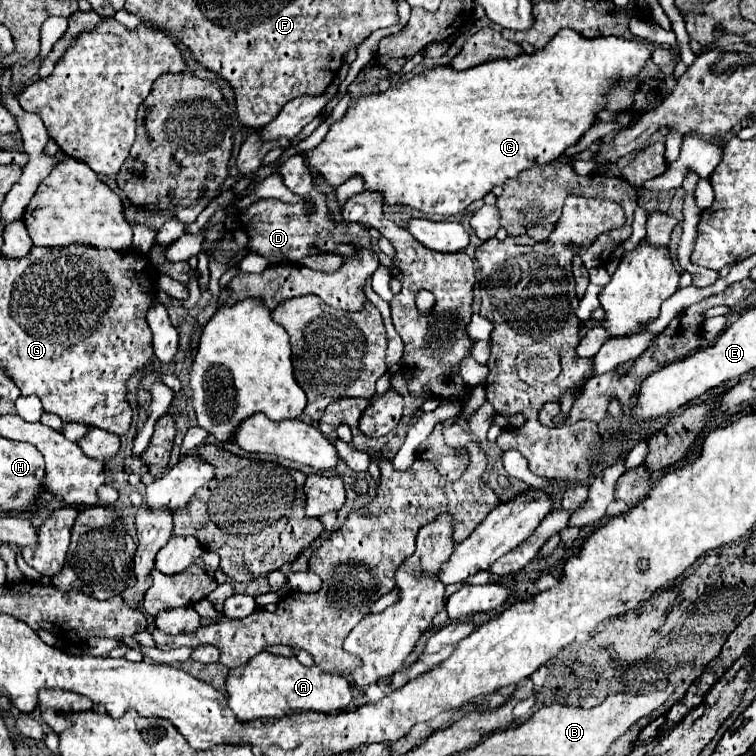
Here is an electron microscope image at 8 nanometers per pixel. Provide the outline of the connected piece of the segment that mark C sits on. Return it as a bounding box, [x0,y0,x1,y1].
[305,29,657,215]

